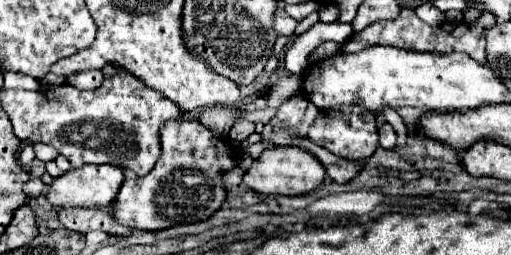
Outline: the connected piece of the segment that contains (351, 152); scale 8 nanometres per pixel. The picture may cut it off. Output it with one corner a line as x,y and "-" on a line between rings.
329,109
329,111
319,111
315,123
309,129
309,141
313,141
319,147
325,147
337,157
343,159
369,159
375,149
379,147
379,135
377,135
377,125
375,125
375,115
369,111
367,115
359,113
341,113
339,109

